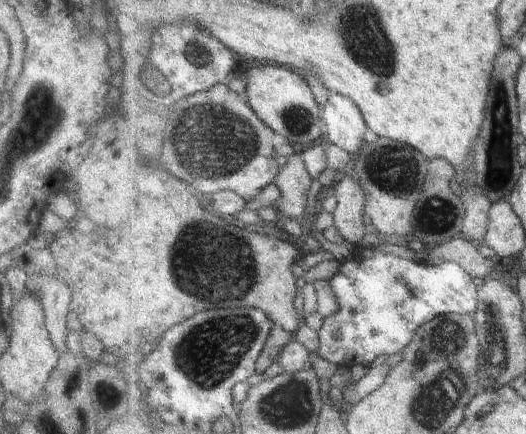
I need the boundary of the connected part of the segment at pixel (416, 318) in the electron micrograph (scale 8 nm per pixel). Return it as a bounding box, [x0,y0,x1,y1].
[319,243,479,367]

